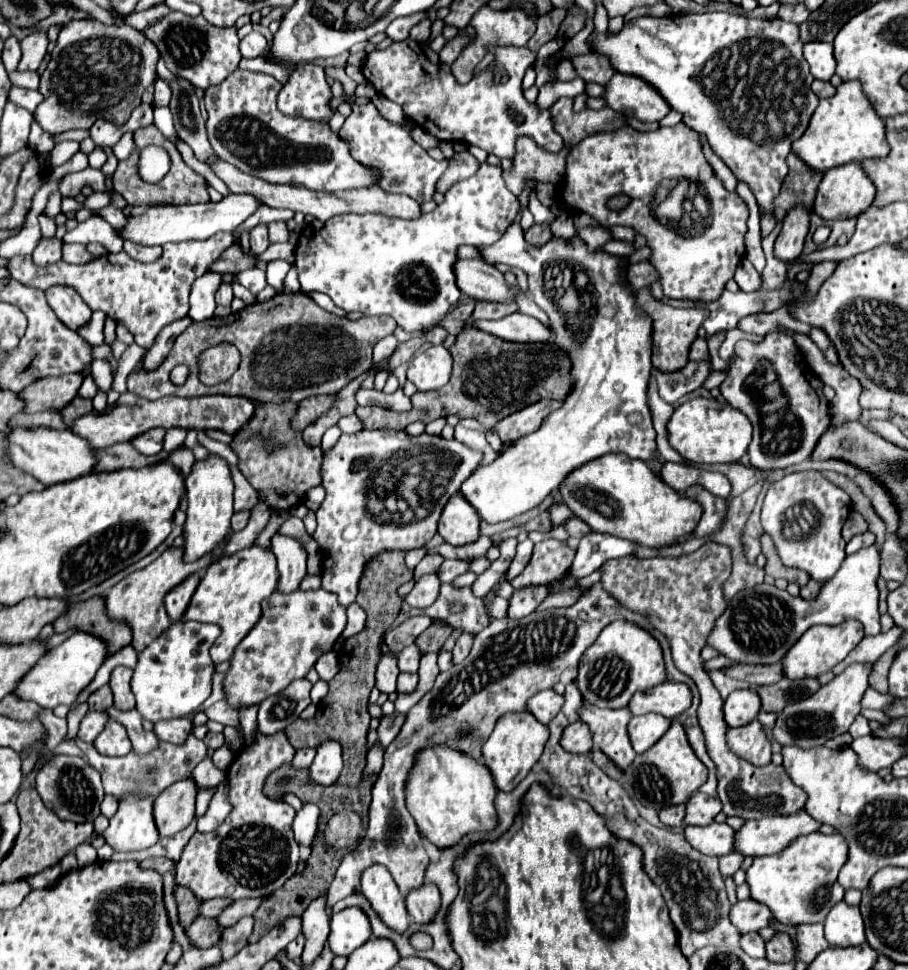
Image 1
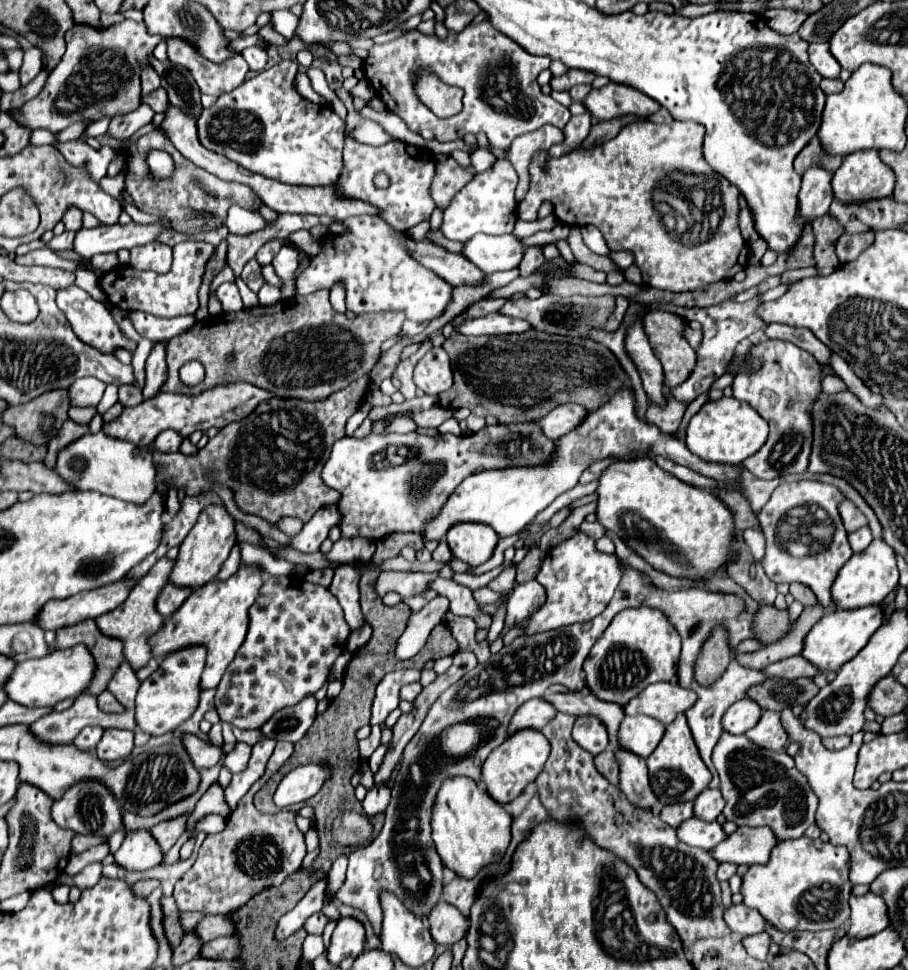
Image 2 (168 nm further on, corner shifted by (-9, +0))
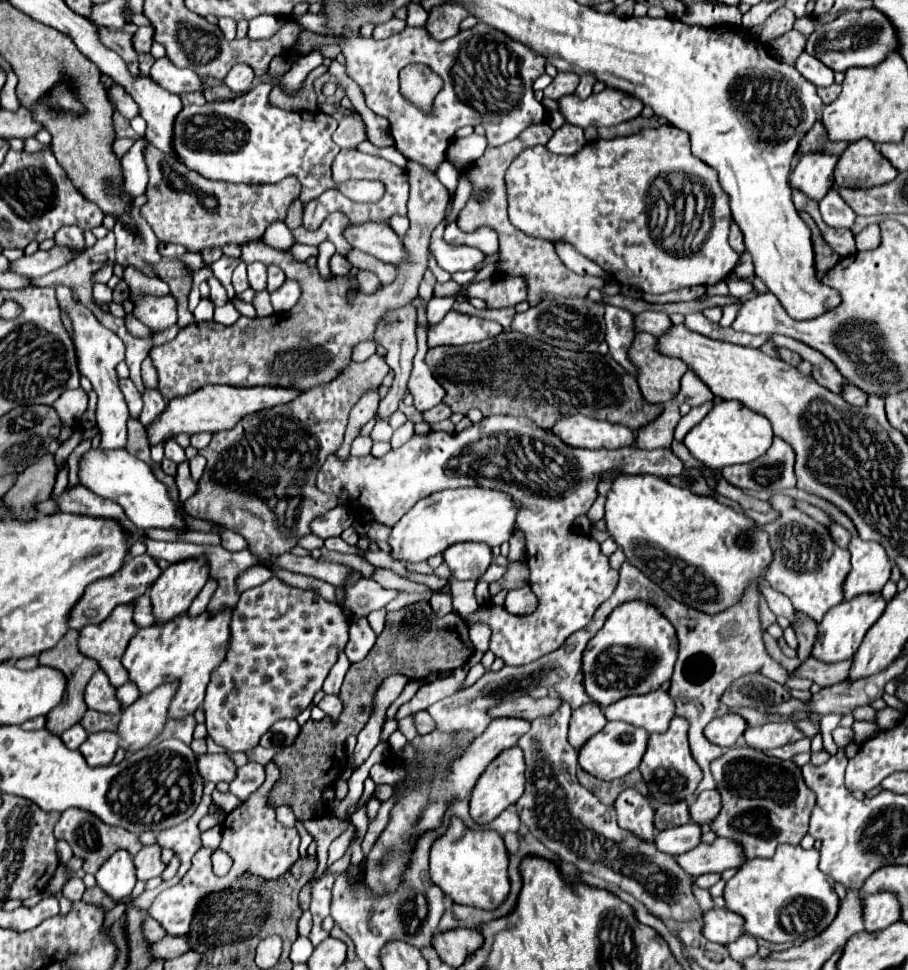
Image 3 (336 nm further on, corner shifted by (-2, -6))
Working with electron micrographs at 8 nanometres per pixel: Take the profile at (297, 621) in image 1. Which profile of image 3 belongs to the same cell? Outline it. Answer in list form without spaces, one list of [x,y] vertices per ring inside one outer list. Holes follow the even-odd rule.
[[[272,577],[270,581],[246,589],[240,595],[240,601],[232,615],[232,641],[228,647],[226,659],[212,673],[212,681],[206,689],[206,699],[202,703],[206,713],[208,737],[228,751],[248,751],[258,745],[260,737],[272,727],[278,719],[298,717],[304,711],[316,691],[322,689],[322,683],[338,659],[338,653],[348,643],[348,621],[336,603],[322,599],[312,589],[288,587],[280,579]]]

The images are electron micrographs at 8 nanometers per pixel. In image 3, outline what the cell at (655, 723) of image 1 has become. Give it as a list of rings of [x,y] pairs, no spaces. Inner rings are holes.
[[[610,721],[598,735],[594,735],[592,739],[588,739],[588,743],[584,743],[584,747],[578,753],[578,763],[584,771],[604,781],[624,777],[626,773],[630,773],[640,765],[640,759],[644,757],[648,745],[648,737],[650,733],[644,731],[642,727],[632,727],[630,723],[624,721]]]

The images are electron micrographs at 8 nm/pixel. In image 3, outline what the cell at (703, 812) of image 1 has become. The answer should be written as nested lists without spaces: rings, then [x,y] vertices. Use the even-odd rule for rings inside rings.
[[[704,791],[690,805],[690,817],[698,825],[712,823],[712,819],[716,819],[716,815],[720,813],[720,807],[720,795],[716,791]]]

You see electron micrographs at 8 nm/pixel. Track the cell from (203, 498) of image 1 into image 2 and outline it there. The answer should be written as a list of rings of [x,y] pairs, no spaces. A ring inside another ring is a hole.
[[[209,505],[199,515],[197,525],[191,529],[191,533],[181,543],[173,571],[169,575],[169,583],[175,587],[187,587],[187,589],[197,589],[197,587],[207,585],[215,577],[215,573],[219,573],[219,569],[221,569],[223,561],[227,559],[235,541],[237,541],[237,537],[235,537],[233,517],[227,513],[225,507]]]

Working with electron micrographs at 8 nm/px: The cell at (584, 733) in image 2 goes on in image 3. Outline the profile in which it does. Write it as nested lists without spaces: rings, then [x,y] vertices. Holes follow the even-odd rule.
[[[588,703],[572,711],[572,721],[570,721],[570,731],[568,731],[568,741],[570,745],[578,751],[592,735],[600,733],[606,725],[606,717],[600,711],[598,705]]]

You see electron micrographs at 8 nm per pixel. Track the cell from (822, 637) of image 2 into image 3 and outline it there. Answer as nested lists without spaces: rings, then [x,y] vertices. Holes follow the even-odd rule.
[[[880,593],[874,595],[858,595],[852,601],[842,601],[838,607],[832,607],[828,615],[824,615],[822,623],[818,625],[818,635],[812,647],[810,657],[822,661],[822,663],[840,663],[846,659],[852,659],[852,655],[858,651],[866,631],[878,621],[878,617],[884,613],[884,599]]]

